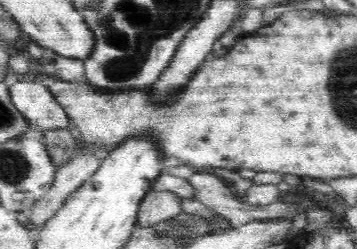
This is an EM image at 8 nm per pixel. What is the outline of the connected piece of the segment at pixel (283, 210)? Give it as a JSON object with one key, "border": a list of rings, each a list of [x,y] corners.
{"border":[[[197,172],[189,178],[190,184],[196,188],[196,200],[223,216],[234,228],[262,219],[284,218],[296,215],[295,209],[290,204],[277,202],[266,207],[254,207],[241,203],[231,192],[224,181],[210,173]]]}

